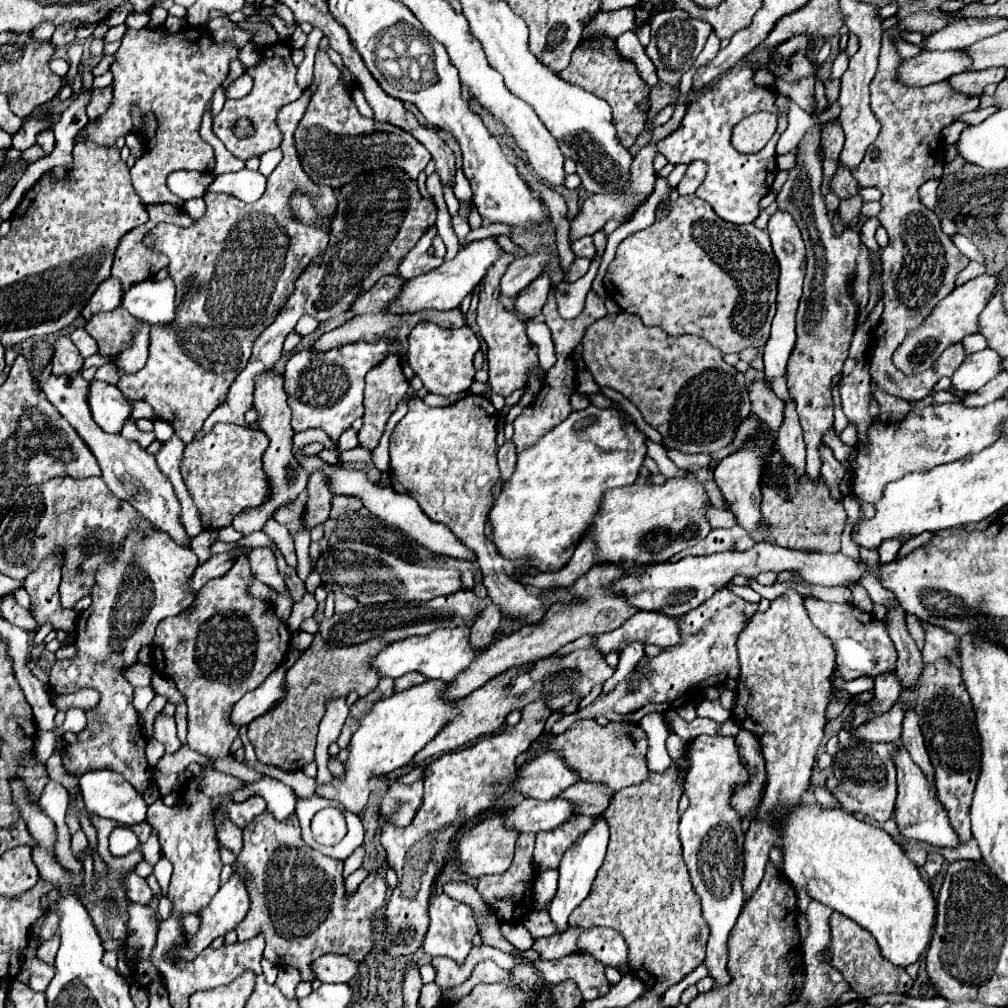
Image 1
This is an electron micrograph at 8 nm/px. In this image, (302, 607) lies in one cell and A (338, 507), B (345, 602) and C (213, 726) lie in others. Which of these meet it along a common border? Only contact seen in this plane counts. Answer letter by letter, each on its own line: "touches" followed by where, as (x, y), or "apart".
A: apart
B: apart
C: touches (289, 628)

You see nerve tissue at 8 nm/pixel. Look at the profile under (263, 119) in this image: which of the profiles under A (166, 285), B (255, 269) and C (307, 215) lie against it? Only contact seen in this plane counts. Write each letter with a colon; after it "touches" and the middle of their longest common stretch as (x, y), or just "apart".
A: apart
B: touches (276, 117)
C: apart

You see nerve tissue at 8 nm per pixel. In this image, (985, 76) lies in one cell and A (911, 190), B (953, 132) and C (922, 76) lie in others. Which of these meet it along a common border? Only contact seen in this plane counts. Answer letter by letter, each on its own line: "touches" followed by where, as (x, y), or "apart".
A: touches (960, 92)
B: apart
C: touches (955, 74)

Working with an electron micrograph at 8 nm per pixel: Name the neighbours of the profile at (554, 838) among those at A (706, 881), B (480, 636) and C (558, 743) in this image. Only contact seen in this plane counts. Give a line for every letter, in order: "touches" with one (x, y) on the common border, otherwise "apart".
A: apart
B: apart
C: apart

